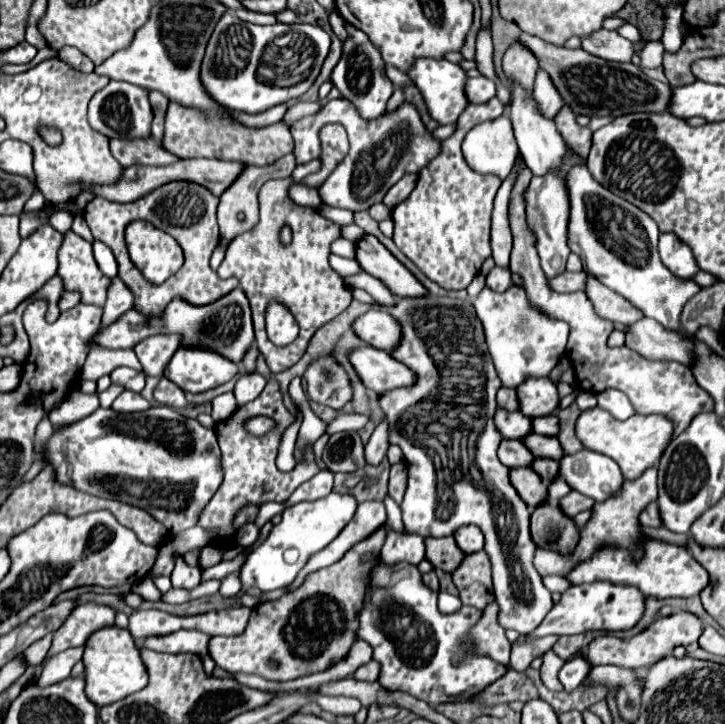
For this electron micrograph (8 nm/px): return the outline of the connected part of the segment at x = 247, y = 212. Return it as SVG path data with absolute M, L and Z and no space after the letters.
M287 154L281 160L277 160L275 164L269 164L269 166L263 166L263 168L259 168L259 166L245 166L243 168L243 172L237 176L235 184L231 184L231 188L227 188L227 192L223 192L223 196L219 200L217 218L219 218L219 228L221 228L221 246L227 246L235 236L249 232L259 222L259 202L257 202L259 188L271 178L291 176L295 166L297 166L295 154Z

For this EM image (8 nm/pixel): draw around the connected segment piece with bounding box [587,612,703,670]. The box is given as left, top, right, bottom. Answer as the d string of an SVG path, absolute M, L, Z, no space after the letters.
M675 612L665 618L655 618L645 630L631 638L617 638L617 636L597 636L591 640L587 646L587 662L591 666L599 664L613 664L629 670L639 670L639 668L651 668L651 664L663 660L665 656L671 656L677 646L689 646L699 640L703 632L701 620L691 614L691 612Z

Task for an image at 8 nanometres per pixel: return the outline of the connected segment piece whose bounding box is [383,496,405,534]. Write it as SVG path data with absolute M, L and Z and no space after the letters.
M389 496L383 500L383 504L385 504L385 508L387 508L387 526L389 526L391 530L403 534L405 528L403 528L403 522L401 522L399 506L397 506L397 504L393 502L393 498L389 498Z

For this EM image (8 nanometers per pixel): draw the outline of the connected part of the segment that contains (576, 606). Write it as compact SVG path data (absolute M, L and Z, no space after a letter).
M593 582L583 586L571 586L561 594L561 600L551 608L539 628L527 634L527 638L543 638L543 636L561 636L561 634L579 634L587 630L629 630L637 624L643 614L645 596L637 588L617 586L611 582Z

